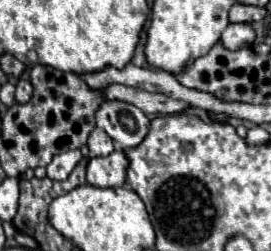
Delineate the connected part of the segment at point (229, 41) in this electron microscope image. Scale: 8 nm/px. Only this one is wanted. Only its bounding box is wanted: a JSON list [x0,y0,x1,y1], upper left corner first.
[221,23,255,51]

